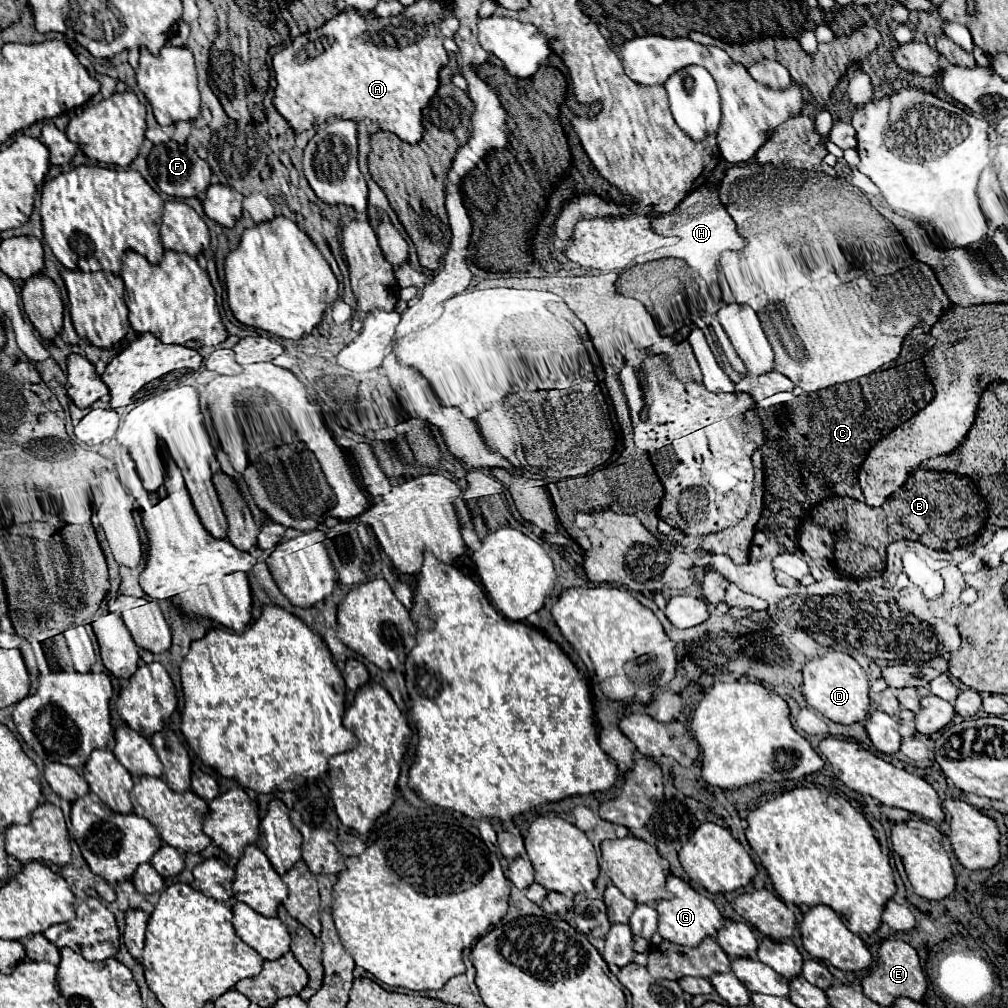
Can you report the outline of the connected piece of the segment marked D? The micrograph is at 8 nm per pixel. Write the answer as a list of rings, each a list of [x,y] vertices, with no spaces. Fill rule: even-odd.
[[[829,651],[803,667],[803,693],[807,705],[835,723],[851,725],[863,721],[869,711],[869,681],[859,663],[841,651]]]

